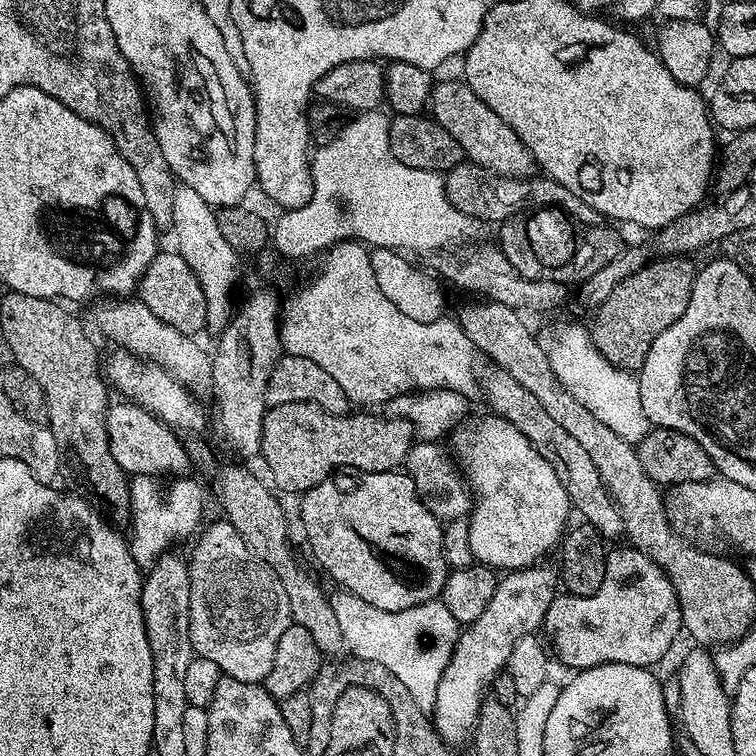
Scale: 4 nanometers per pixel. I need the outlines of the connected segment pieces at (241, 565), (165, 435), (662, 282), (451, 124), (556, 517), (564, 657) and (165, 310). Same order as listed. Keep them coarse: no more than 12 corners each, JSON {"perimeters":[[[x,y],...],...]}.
{"perimeters":[[[219,518],[187,557],[192,651],[259,684],[294,623]],[[109,403],[108,449],[137,476],[190,468],[185,441],[140,404]],[[657,258],[595,309],[590,335],[635,373],[690,306],[697,269]],[[460,78],[433,83],[430,115],[471,163],[528,178],[538,165]],[[473,415],[450,436],[475,497],[472,555],[531,568],[574,509],[506,418]],[[611,549],[542,625],[572,670],[651,669],[681,635],[667,572]],[[157,251],[138,285],[146,310],[195,337],[206,294],[186,258]]]}

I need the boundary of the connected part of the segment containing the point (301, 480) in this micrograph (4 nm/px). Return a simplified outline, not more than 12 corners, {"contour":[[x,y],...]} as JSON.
{"contour":[[271,405],[259,450],[284,492],[397,471],[410,422]]}

